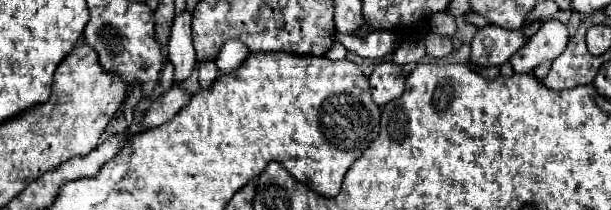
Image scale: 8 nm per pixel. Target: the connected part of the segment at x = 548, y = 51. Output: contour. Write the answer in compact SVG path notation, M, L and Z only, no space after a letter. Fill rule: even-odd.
M557 20L543 22L541 28L537 30L537 34L533 34L509 58L509 64L513 66L513 70L517 74L527 74L541 62L555 60L565 50L567 42L569 42L569 32L567 32L565 24L561 24Z

